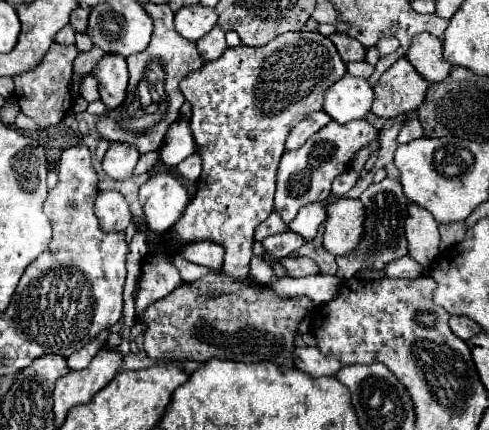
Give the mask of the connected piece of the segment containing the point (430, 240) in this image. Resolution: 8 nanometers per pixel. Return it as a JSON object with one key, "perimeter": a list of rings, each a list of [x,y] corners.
{"perimeter":[[[410,204],[404,228],[408,238],[408,256],[412,256],[424,268],[430,268],[432,260],[438,254],[438,244],[440,244],[438,222],[428,210]]]}

